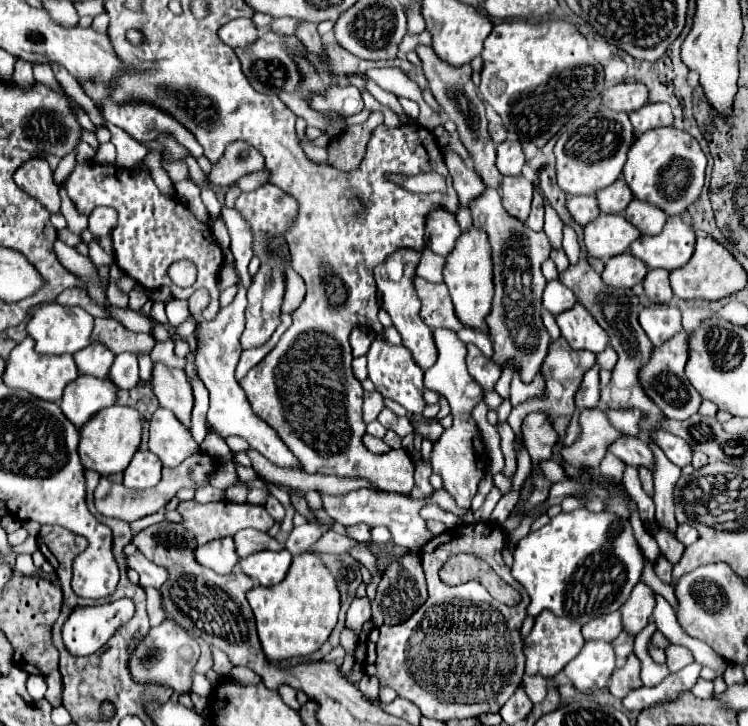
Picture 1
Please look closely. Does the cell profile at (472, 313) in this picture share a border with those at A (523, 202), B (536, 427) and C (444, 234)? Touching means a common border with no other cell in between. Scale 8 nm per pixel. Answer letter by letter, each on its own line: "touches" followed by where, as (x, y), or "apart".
A: apart
B: apart
C: touches (454, 245)

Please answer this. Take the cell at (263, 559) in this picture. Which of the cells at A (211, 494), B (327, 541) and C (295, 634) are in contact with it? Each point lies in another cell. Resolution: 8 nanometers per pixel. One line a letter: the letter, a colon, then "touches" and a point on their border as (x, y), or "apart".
A: apart
B: apart
C: touches (281, 580)

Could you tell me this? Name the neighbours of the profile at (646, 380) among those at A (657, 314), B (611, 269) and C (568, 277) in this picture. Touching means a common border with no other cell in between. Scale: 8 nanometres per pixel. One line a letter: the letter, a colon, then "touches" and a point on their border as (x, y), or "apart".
A: touches (668, 338)
B: apart
C: touches (643, 390)

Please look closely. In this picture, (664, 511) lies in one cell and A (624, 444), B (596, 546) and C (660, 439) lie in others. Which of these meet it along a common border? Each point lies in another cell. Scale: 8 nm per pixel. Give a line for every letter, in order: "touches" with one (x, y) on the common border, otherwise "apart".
A: touches (653, 456)
B: apart
C: touches (665, 454)

